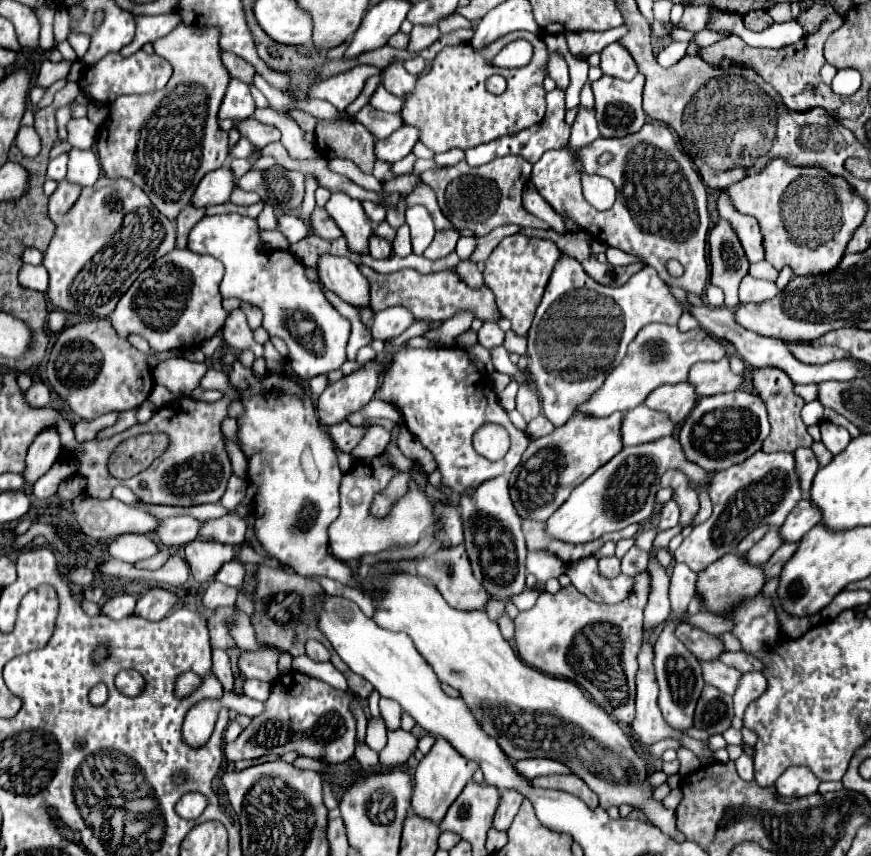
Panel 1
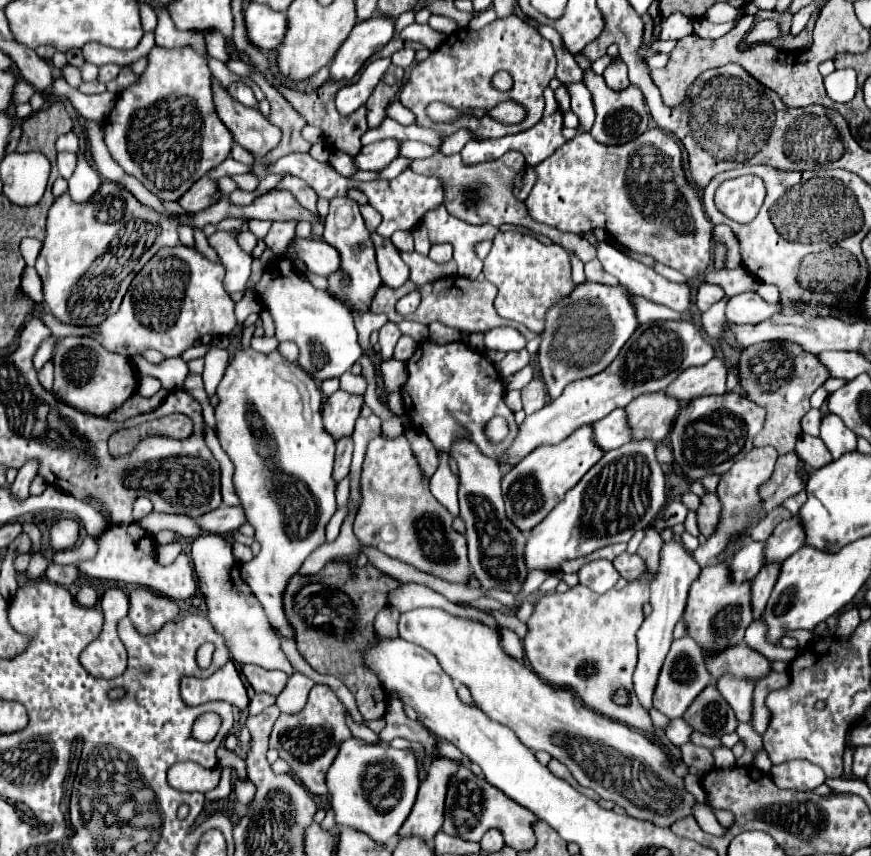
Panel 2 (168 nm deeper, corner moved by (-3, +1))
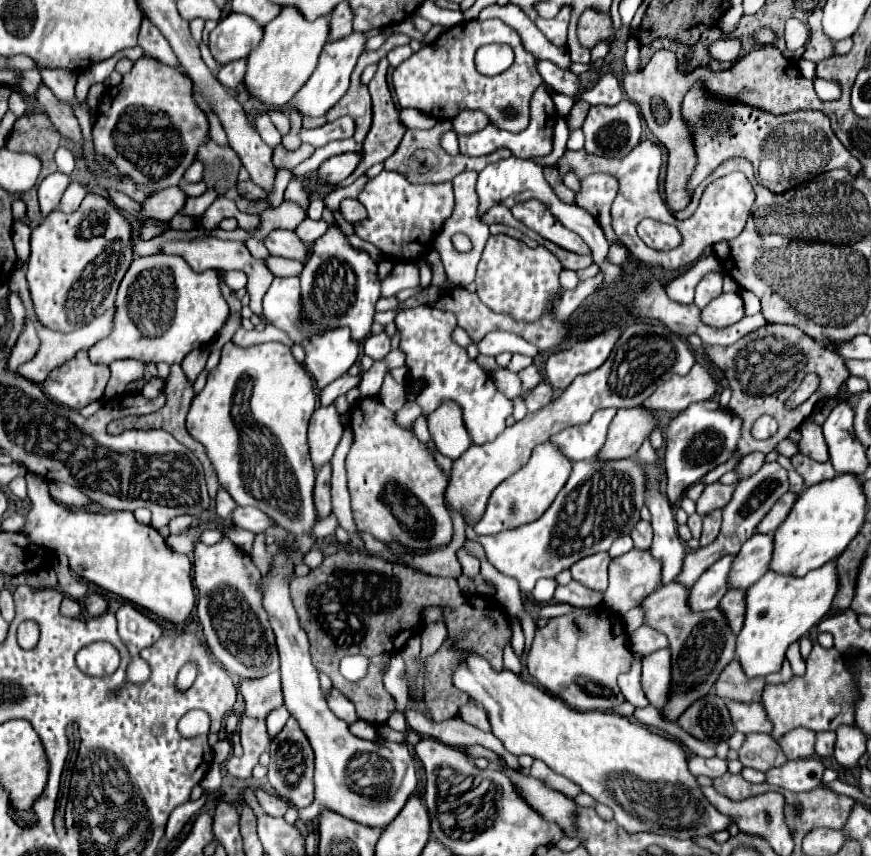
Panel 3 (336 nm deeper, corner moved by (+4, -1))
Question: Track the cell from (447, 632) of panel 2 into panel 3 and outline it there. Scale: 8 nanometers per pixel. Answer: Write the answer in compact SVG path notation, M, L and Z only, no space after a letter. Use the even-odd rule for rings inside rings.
M470 653L464 663L454 671L454 685L468 693L478 705L488 711L492 731L502 741L506 751L512 755L530 755L544 761L552 771L574 781L584 793L594 797L598 803L608 805L614 811L614 821L628 833L658 833L676 839L694 839L704 835L714 835L718 831L728 831L734 817L720 813L702 793L696 777L688 771L688 759L682 745L674 739L650 731L638 721L610 713L610 711L576 711L562 703L558 697L542 691L532 683L524 683L512 671L494 671L486 659Z

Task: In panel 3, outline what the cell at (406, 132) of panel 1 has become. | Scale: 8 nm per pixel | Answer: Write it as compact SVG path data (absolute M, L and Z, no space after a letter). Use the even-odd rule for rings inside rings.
M342 153L342 155L334 155L328 157L318 169L318 181L328 183L328 185L338 185L340 181L344 181L358 165L360 161L360 153Z

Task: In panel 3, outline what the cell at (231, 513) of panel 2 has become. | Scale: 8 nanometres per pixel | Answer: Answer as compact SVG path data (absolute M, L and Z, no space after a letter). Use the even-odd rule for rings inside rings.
M236 507L232 513L232 523L254 533L264 533L274 525L272 519L268 519L268 515L256 507Z

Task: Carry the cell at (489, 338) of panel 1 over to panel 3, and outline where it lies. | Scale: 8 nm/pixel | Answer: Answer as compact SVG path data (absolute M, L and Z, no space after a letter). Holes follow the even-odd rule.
M508 331L488 333L478 343L478 351L482 355L492 355L492 357L496 357L504 351L522 353L522 355L530 355L530 357L536 357L540 353L540 349L536 349L532 343L528 343L526 339L520 339L520 335L514 335L514 333L508 333Z

